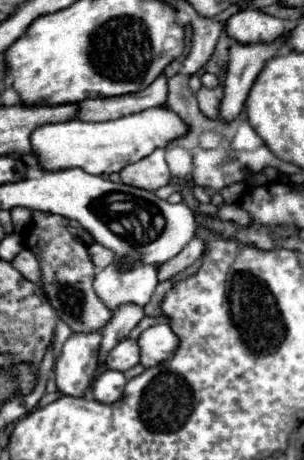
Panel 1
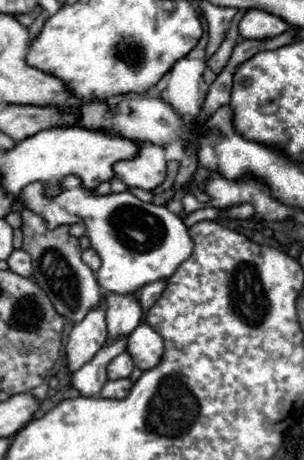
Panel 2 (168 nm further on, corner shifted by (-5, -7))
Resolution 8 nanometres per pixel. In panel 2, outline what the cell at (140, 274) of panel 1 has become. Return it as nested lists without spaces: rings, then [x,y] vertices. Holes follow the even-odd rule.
[[[106,293],[106,323],[108,323],[106,345],[114,343],[118,337],[128,337],[138,327],[140,319],[142,309],[134,295]]]

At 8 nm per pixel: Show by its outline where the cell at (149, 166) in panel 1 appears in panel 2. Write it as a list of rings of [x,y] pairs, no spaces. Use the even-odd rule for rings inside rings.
[[[140,143],[138,153],[132,159],[114,163],[114,177],[126,183],[126,187],[152,191],[166,179],[164,149],[152,143]]]

